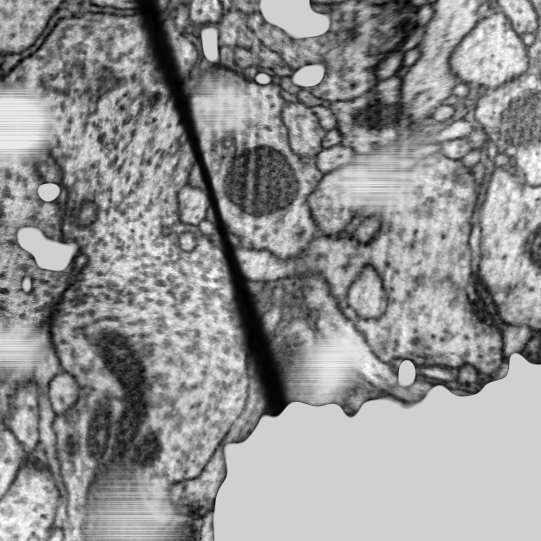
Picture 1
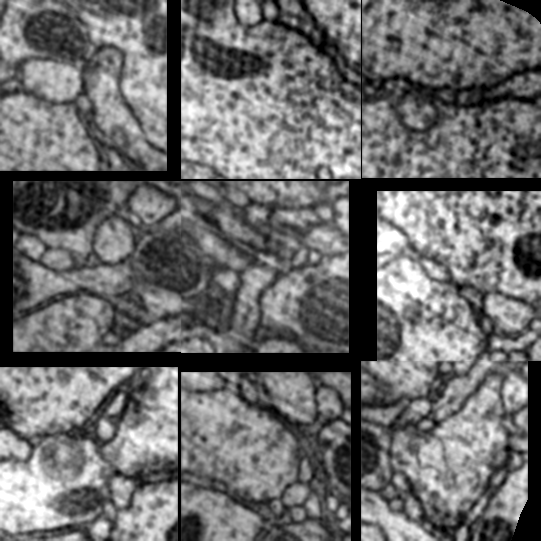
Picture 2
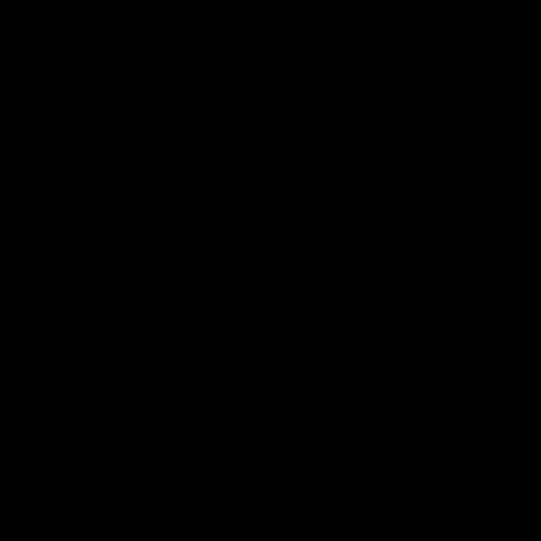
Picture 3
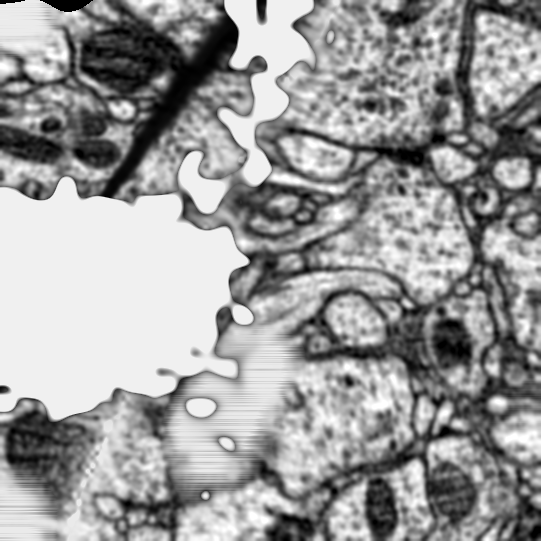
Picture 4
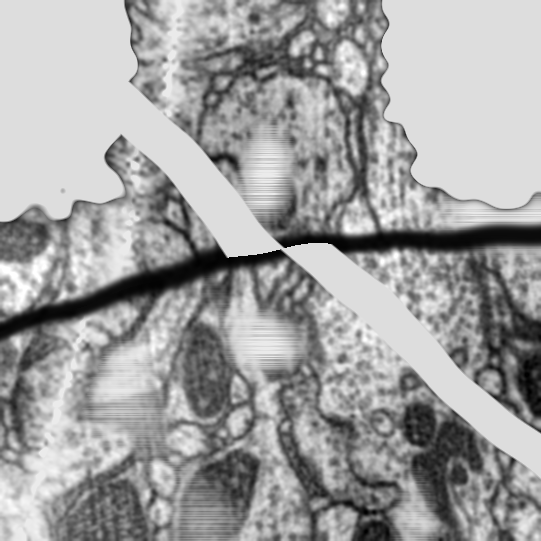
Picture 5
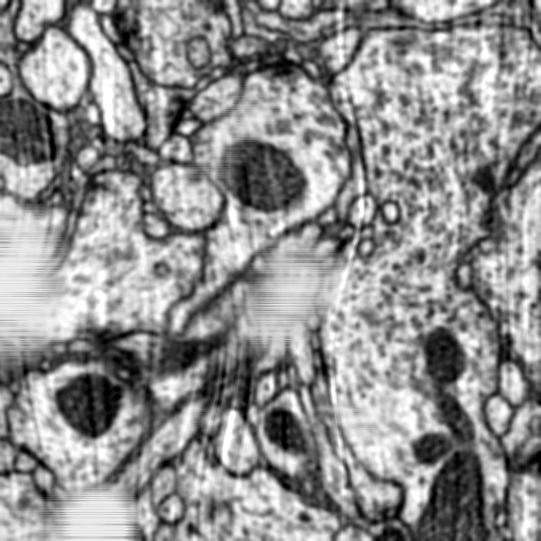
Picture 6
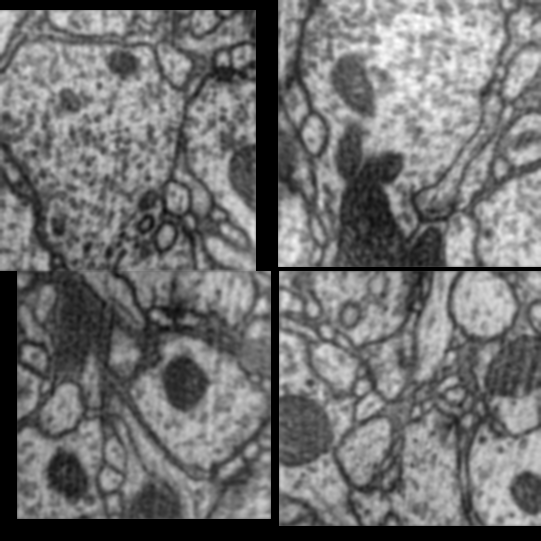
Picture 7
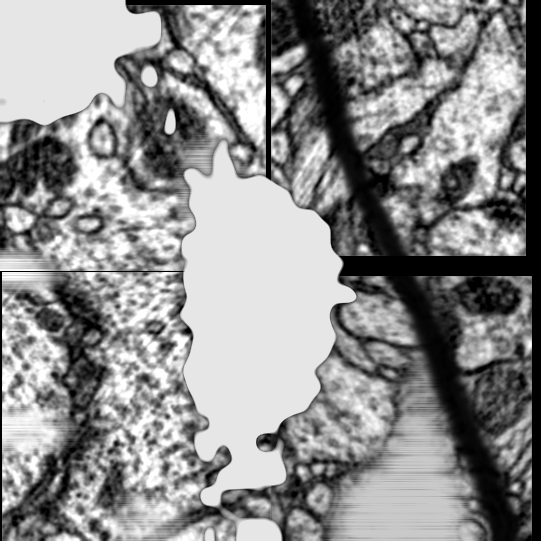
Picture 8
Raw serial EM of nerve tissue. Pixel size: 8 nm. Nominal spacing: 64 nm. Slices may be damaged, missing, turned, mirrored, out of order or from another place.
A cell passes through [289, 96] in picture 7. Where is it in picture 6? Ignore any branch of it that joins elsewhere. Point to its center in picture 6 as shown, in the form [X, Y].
[512, 385]

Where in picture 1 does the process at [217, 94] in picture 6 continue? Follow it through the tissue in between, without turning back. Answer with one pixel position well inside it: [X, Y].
[300, 120]

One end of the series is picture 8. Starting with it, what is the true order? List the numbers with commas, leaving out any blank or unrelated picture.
8, 4, 5, 2, 1, 7, 6

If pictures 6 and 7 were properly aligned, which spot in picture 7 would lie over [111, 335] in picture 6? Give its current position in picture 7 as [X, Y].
[168, 311]

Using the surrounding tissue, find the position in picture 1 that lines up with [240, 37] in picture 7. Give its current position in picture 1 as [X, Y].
[245, 38]

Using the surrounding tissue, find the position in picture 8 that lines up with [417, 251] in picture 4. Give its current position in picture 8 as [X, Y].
[335, 404]

